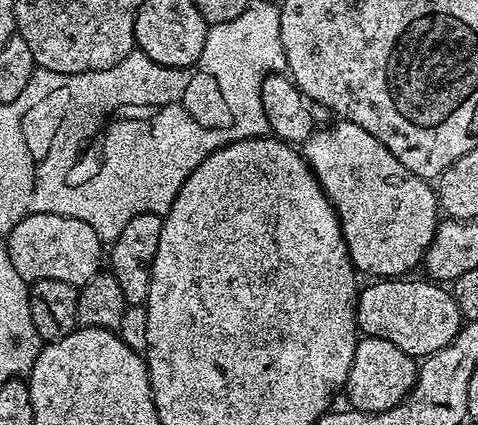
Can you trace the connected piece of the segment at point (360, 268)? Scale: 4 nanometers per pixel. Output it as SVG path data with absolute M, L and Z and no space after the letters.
M340 119L339 124L332 128L312 131L311 137L301 146L303 159L311 167L311 171L319 180L323 193L334 206L351 255L351 265L356 273L363 272L367 278L403 278L414 268L418 269L423 262L423 256L435 237L435 230L441 223L441 209L437 192L428 181L421 176L415 176L369 130L361 130L351 120Z

